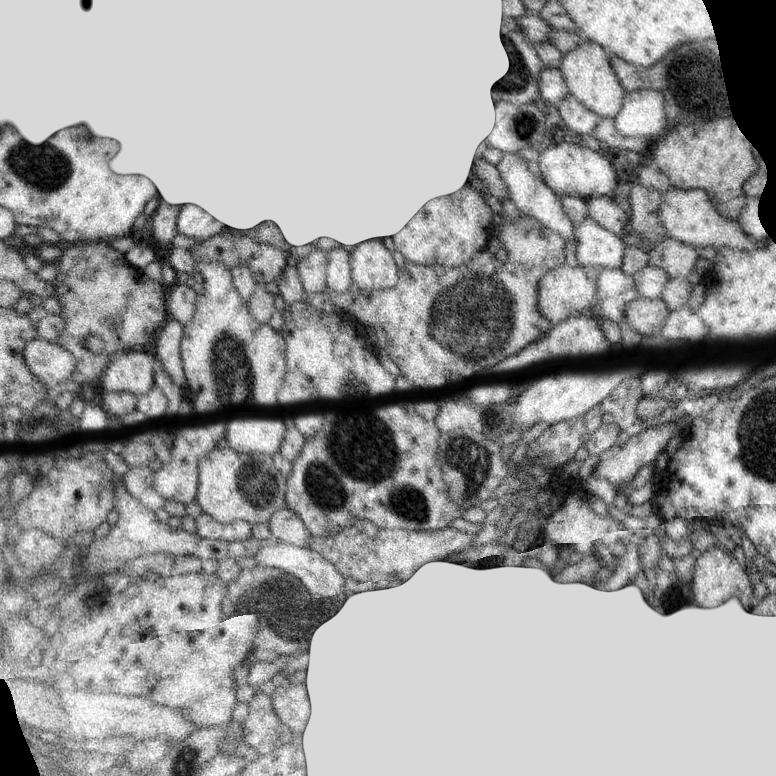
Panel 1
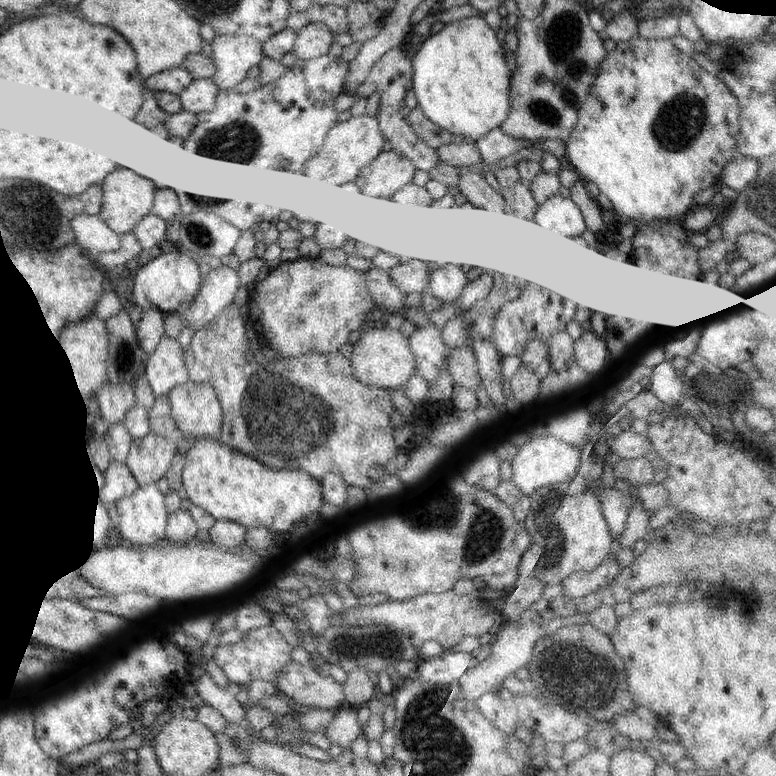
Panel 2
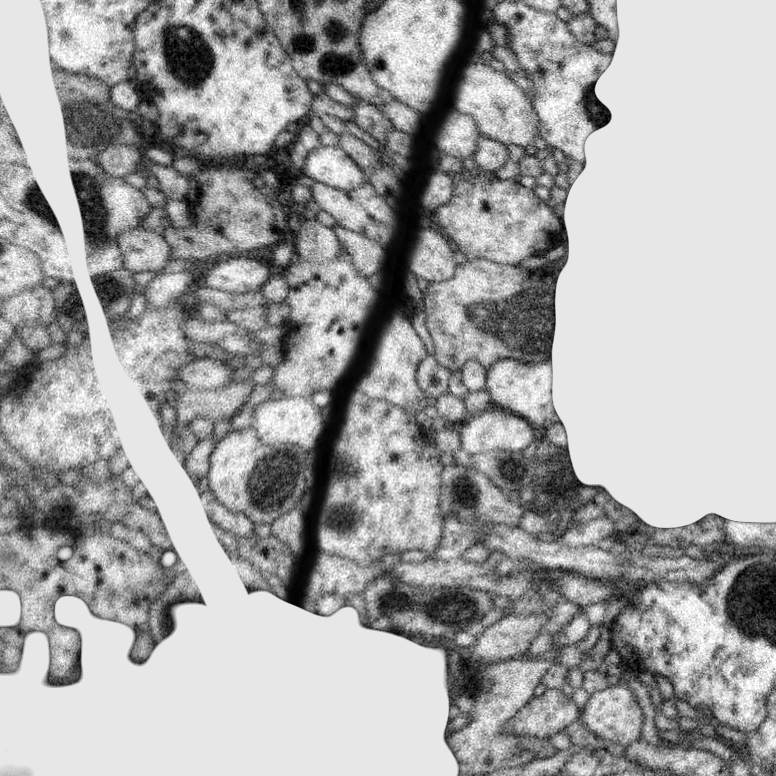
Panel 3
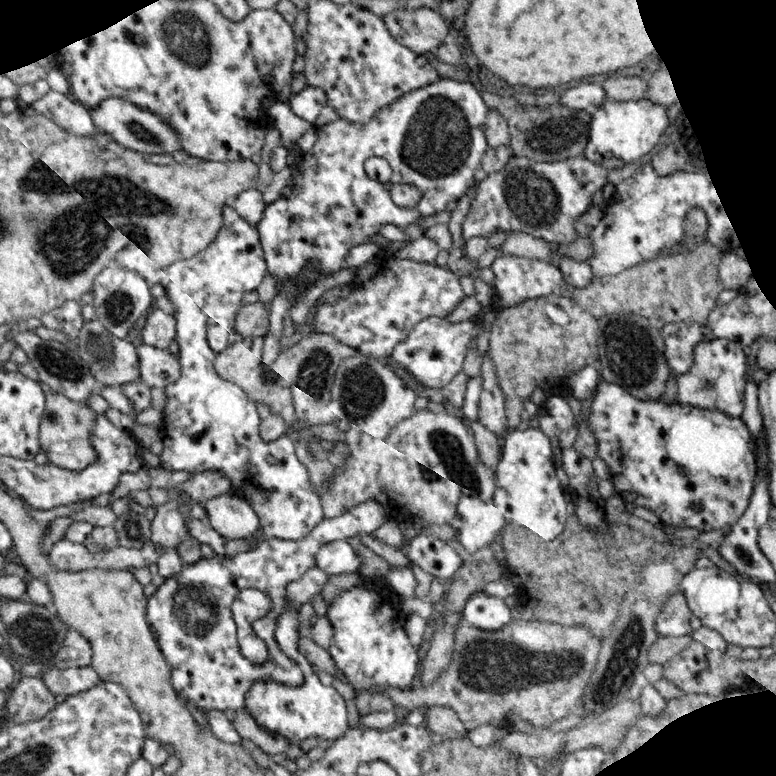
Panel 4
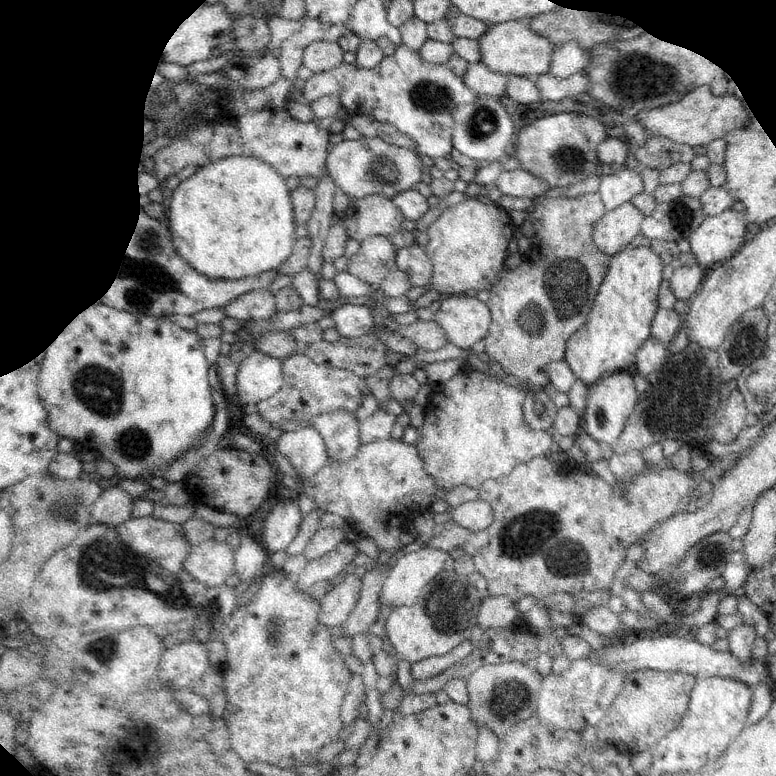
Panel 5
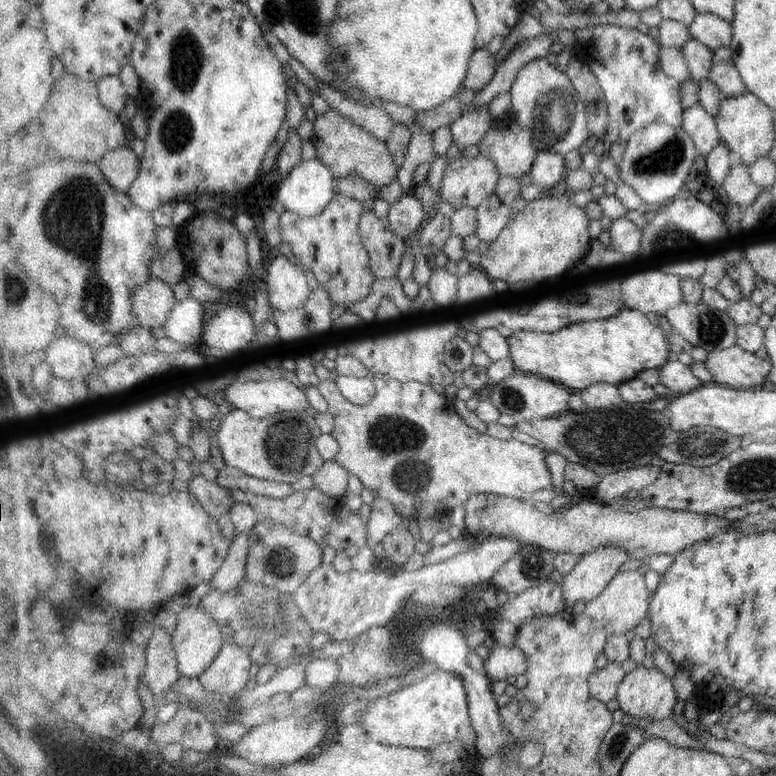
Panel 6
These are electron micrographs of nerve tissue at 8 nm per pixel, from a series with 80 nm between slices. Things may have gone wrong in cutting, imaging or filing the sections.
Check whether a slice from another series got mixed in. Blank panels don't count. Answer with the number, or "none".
4

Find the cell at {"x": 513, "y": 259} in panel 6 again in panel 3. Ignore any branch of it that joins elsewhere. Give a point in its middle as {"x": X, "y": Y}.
{"x": 499, "y": 222}

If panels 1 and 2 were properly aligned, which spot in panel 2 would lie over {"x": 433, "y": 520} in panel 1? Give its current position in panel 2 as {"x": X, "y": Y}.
{"x": 391, "y": 592}

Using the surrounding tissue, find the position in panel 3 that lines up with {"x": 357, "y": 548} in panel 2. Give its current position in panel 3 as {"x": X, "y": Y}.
{"x": 426, "y": 504}

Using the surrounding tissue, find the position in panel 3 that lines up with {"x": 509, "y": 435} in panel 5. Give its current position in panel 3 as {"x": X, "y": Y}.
{"x": 391, "y": 370}

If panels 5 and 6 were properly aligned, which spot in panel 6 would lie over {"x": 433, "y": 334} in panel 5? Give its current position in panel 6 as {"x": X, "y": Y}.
{"x": 444, "y": 287}

